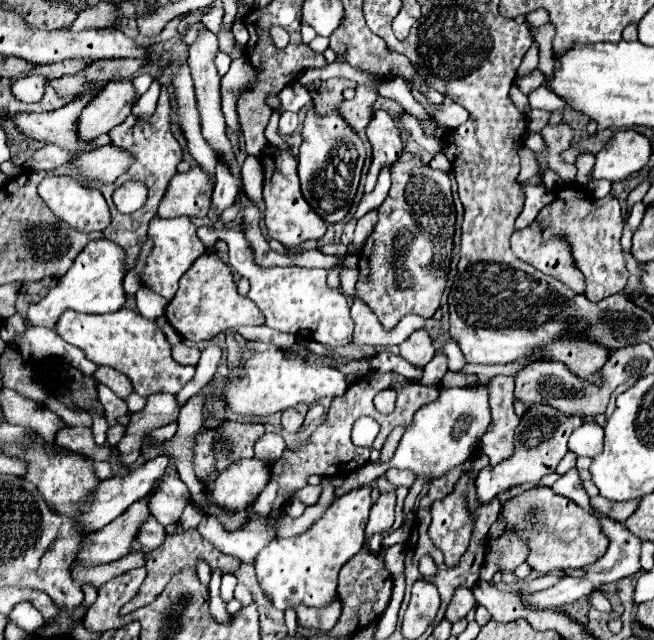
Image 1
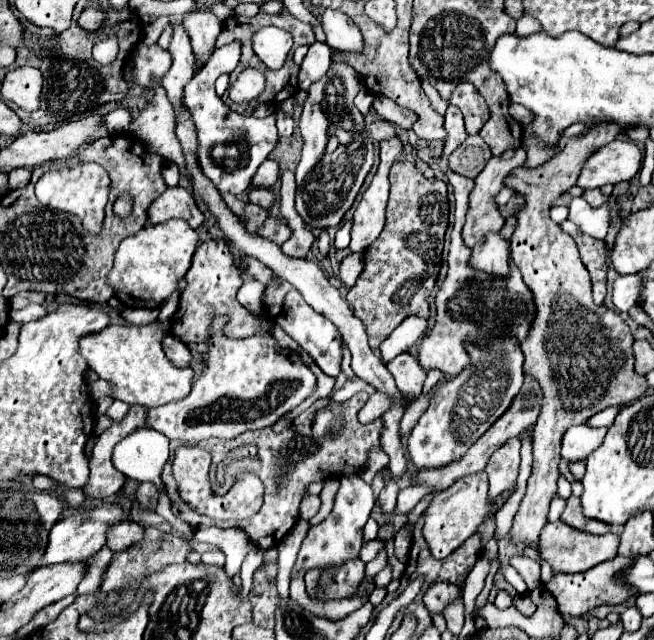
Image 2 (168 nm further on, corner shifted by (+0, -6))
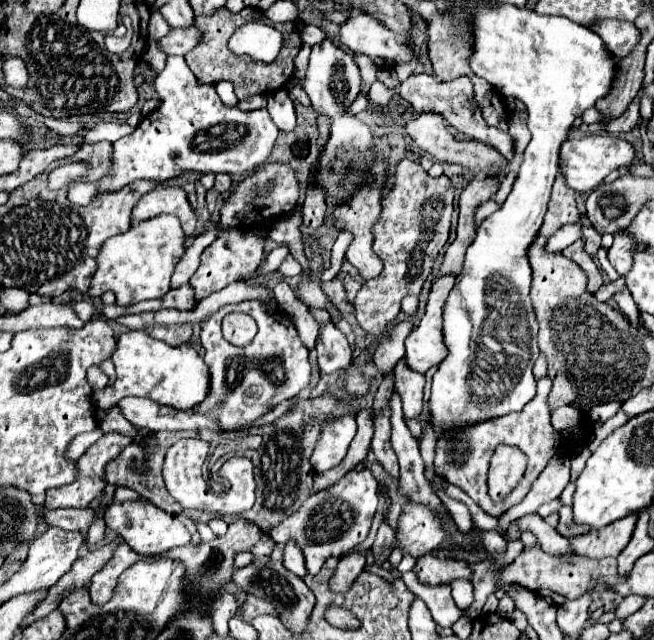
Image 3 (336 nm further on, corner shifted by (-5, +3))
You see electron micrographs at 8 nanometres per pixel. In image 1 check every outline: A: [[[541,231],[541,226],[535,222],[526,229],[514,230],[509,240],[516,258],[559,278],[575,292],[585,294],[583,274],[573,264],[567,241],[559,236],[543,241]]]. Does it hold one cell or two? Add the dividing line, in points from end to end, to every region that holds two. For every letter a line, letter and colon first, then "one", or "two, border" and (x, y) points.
A: one

